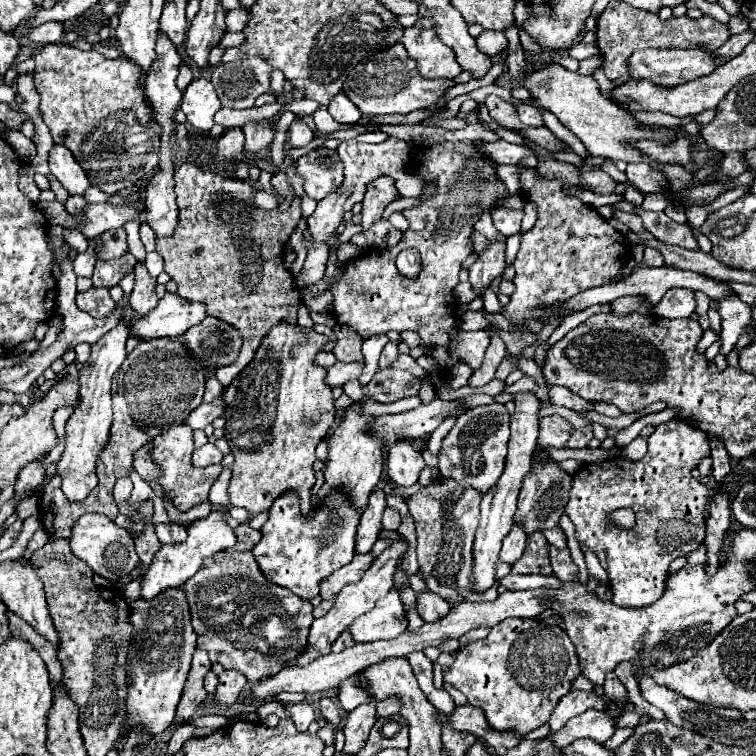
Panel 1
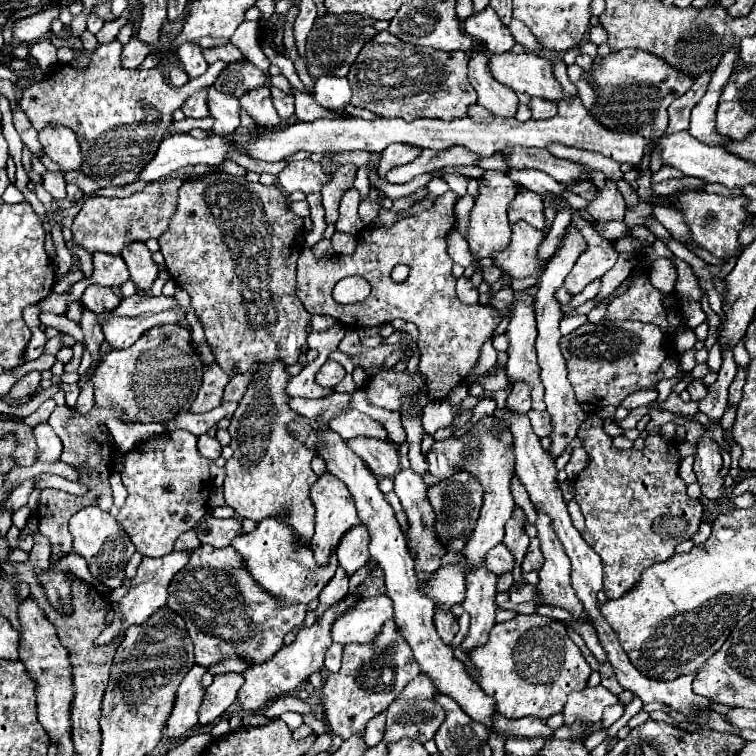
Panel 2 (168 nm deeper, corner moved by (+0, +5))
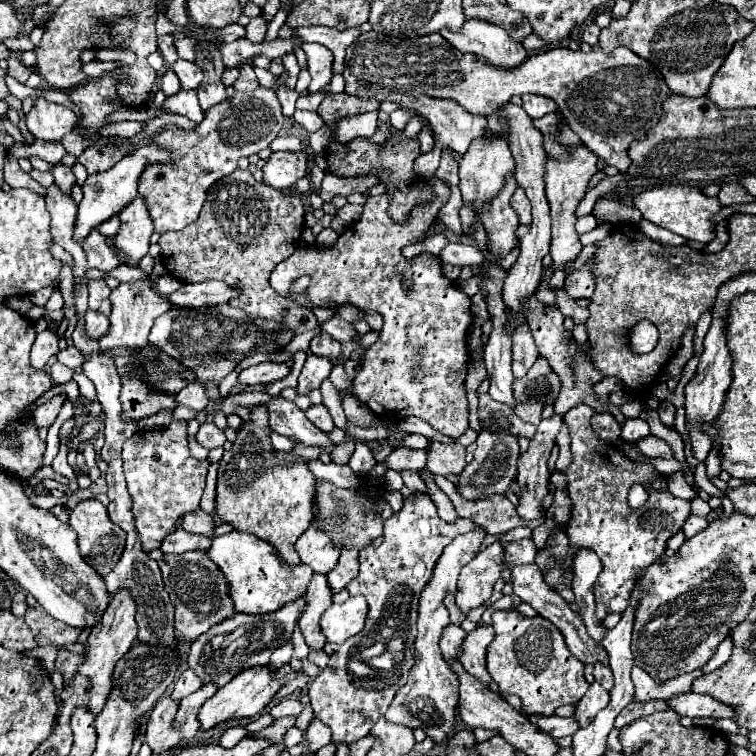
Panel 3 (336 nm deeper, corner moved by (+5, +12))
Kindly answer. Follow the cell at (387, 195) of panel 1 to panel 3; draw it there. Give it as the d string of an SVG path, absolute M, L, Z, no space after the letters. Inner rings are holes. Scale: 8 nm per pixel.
M423 126L423 130L419 132L419 144L421 144L421 152L429 152L435 144L435 138L433 138L433 130L427 130L427 126Z

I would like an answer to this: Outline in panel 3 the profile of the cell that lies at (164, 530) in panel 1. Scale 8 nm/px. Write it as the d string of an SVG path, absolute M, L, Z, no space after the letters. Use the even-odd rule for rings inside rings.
M175 528L175 532L171 532L171 536L167 536L167 540L163 540L161 550L181 554L187 550L207 550L209 546L211 546L211 538L205 538L199 534L189 534L183 528Z

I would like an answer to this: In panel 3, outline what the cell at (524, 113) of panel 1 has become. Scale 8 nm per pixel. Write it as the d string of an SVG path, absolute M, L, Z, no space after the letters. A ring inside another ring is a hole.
M525 94L523 96L523 110L535 120L541 118L549 112L557 110L557 104L551 98L543 98L543 96L535 96L535 94Z

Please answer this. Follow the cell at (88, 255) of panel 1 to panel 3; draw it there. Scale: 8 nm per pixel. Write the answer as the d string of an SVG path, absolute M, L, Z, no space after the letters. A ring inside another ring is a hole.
M51 284L50 288L53 289L54 293L52 293L49 301L44 306L44 308L46 308L49 311L56 311L56 310L62 309L64 305L64 301L61 296L61 291L59 286L55 284Z

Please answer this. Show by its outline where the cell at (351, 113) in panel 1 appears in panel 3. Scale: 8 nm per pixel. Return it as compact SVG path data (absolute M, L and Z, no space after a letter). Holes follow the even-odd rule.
M303 44L303 52L307 54L309 60L309 74L311 74L311 92L319 92L331 78L331 66L333 66L333 54L329 48L321 44Z

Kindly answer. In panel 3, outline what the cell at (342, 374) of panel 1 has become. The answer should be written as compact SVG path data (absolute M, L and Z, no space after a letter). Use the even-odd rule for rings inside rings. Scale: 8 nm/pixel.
M309 354L307 360L305 360L305 366L303 366L303 370L301 370L299 378L297 378L297 386L295 386L297 394L299 396L307 396L311 390L319 388L321 382L325 378L329 378L329 374L331 374L329 358Z

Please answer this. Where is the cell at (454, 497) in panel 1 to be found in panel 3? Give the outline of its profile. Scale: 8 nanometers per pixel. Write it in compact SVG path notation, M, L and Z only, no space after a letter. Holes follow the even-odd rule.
M487 426L477 436L475 460L465 466L459 474L461 486L457 486L459 494L467 500L479 500L481 496L491 496L495 492L505 492L517 474L517 458L519 458L519 442L517 436L511 434L495 434Z

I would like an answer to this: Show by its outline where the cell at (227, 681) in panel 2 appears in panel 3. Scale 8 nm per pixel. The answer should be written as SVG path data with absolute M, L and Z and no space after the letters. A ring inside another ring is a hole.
M207 684L201 686L197 692L193 692L191 696L183 698L179 704L179 710L175 714L175 728L181 730L183 740L193 740L197 730L199 730L199 720L197 720L197 712L203 706L203 702L207 698L211 698L217 692L215 684Z

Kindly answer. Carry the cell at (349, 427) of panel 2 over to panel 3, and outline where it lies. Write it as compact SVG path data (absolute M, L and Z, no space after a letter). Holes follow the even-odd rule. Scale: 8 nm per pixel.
M313 404L313 406L309 406L309 410L307 410L305 414L307 414L307 418L309 418L321 432L331 432L331 430L335 428L329 410L327 410L323 404L319 404L319 406Z

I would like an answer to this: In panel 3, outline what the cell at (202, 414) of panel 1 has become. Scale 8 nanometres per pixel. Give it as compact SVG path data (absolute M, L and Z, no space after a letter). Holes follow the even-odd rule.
M261 362L257 366L245 368L239 372L239 382L243 384L267 384L273 380L283 380L285 376L289 376L291 366L287 364L273 364L273 362Z

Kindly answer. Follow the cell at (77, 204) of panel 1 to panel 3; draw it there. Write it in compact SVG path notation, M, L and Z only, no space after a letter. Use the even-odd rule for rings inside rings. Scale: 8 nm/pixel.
M59 162L59 164L55 164L55 166L51 168L51 174L53 174L55 182L61 186L61 190L71 192L71 186L73 186L73 182L75 182L75 176L73 176L71 168L67 168L65 164Z

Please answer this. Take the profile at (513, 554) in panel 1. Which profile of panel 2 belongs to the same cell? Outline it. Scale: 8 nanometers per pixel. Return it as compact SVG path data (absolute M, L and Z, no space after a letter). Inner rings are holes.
M498 543L496 547L492 547L492 551L488 551L486 567L496 575L512 571L514 559L512 559L512 553L508 551L508 547L504 547L504 543Z

